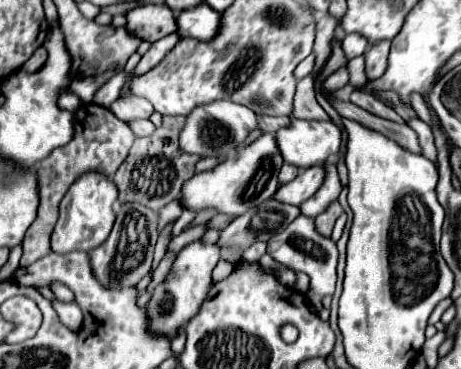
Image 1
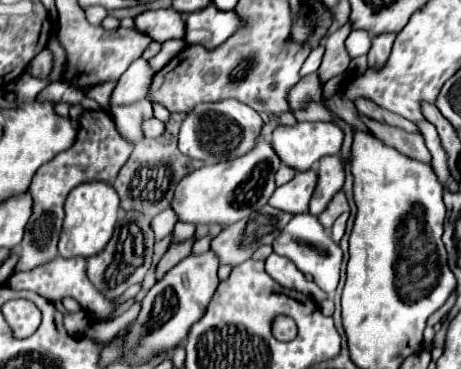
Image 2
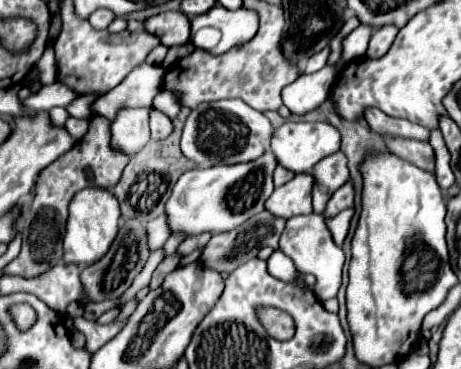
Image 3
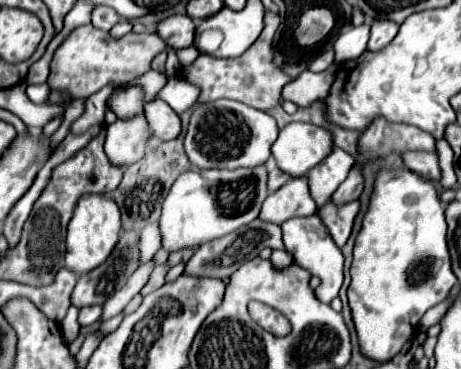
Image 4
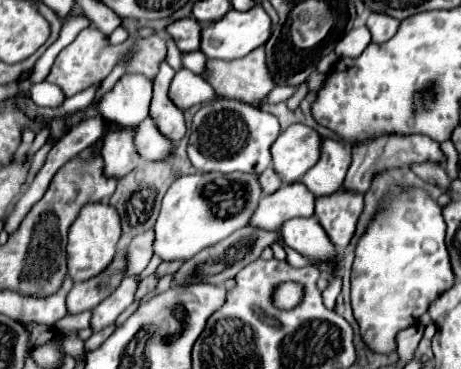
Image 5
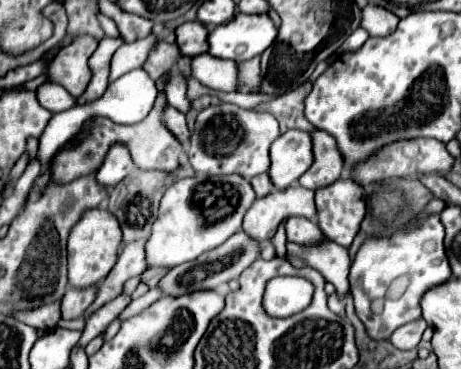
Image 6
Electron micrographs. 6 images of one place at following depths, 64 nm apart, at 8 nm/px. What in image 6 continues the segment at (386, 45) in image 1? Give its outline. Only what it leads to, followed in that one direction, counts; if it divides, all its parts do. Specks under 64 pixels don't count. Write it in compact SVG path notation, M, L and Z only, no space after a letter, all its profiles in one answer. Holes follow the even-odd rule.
M368 2L362 10L362 28L368 30L370 36L388 36L396 30L400 18L386 8L376 8L376 4Z

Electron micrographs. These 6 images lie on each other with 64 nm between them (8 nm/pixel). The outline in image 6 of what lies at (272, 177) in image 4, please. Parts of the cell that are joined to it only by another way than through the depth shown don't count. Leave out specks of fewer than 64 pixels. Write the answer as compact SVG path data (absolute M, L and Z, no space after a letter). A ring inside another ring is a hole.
M260 174L260 176L252 178L252 180L250 180L250 184L252 184L252 188L254 188L254 192L256 192L256 196L258 196L258 198L266 196L266 194L272 190L272 182L270 182L268 174Z

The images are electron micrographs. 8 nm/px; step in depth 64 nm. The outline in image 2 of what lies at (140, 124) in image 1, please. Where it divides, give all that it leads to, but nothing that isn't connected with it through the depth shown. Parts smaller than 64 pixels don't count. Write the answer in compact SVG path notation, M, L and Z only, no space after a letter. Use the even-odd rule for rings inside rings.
M154 116L144 122L144 134L146 134L148 138L156 138L156 136L164 134L164 128L166 128L166 124L164 124L162 120L154 118Z

